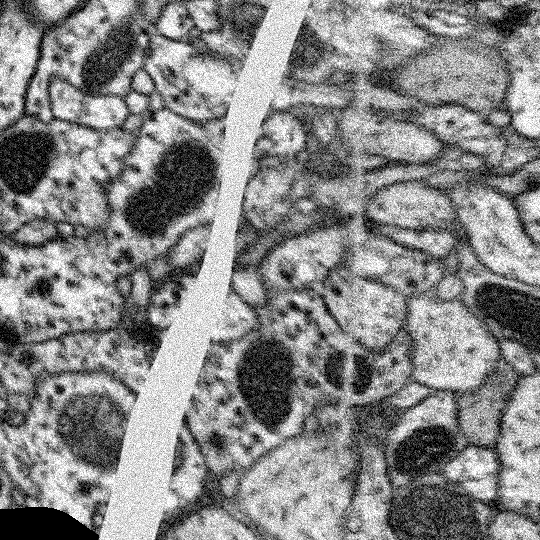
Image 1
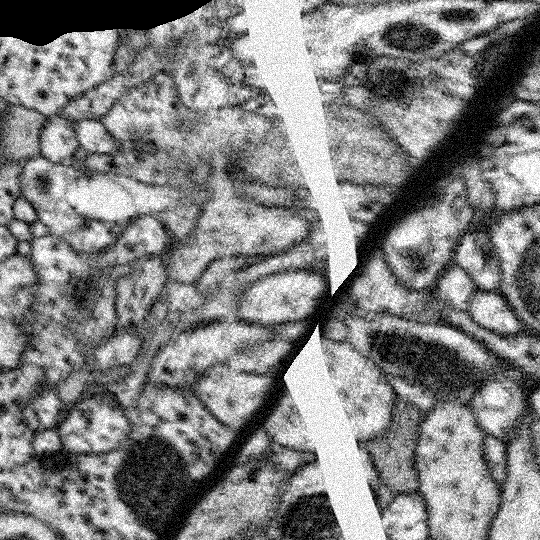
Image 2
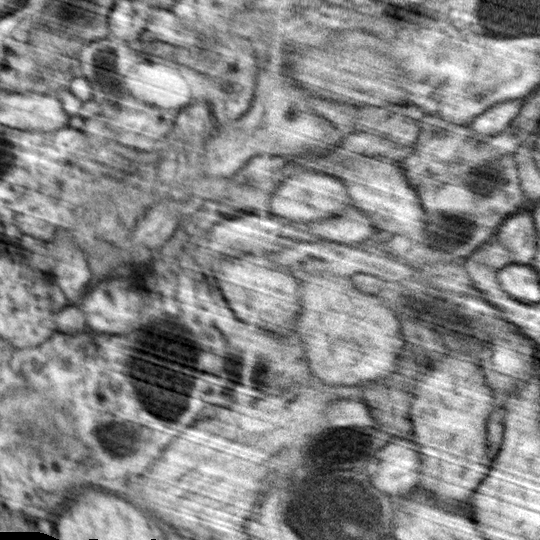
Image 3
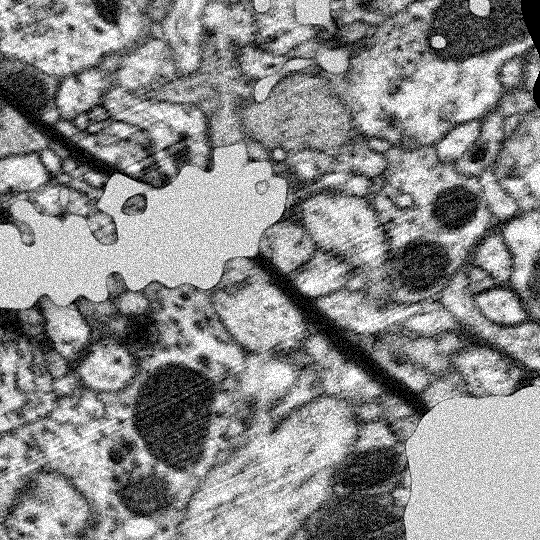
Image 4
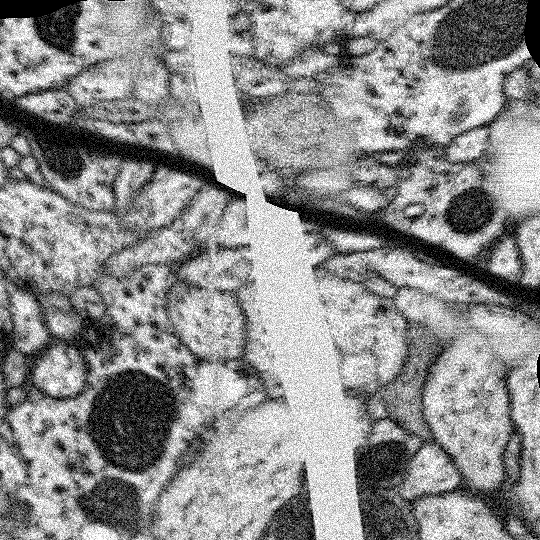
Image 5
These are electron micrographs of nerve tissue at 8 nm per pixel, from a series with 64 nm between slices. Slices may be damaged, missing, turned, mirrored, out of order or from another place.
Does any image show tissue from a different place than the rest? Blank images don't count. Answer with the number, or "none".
none

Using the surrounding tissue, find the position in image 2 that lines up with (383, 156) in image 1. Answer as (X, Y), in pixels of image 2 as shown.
(254, 252)

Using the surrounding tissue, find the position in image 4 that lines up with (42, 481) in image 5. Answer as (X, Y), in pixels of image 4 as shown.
(87, 471)

